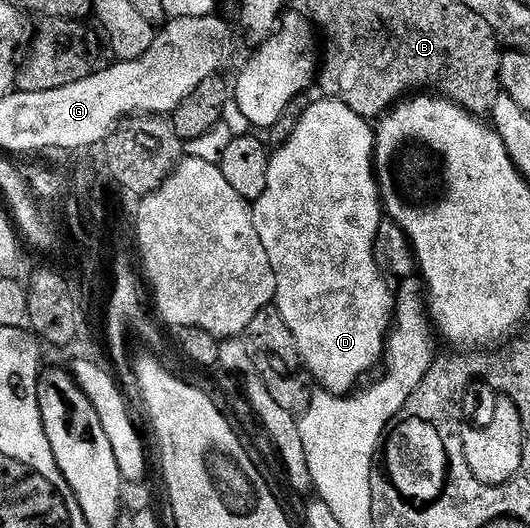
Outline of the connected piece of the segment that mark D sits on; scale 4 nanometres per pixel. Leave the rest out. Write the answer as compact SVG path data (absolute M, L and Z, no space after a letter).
M312 100L311 106L297 123L296 130L289 136L288 141L271 153L269 183L265 183L265 195L253 202L253 223L257 227L257 235L261 235L261 243L265 243L265 255L269 255L269 263L277 279L274 308L278 309L281 319L285 319L289 331L293 331L293 339L297 339L301 359L317 382L318 388L328 393L350 394L360 384L358 381L385 357L397 297L393 289L387 286L388 278L380 273L379 265L375 261L375 240L379 230L375 212L378 214L380 209L379 184L375 182L375 131L372 122L357 115L357 111L349 111L349 107L345 107L345 103L340 101Z

